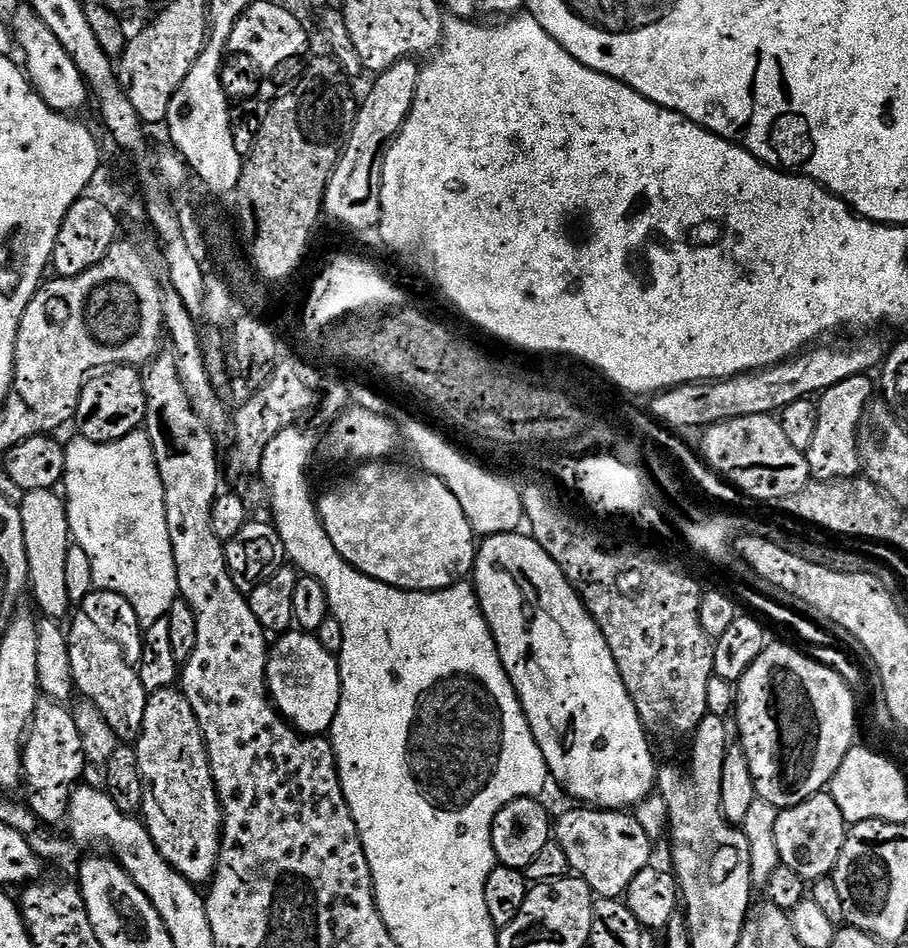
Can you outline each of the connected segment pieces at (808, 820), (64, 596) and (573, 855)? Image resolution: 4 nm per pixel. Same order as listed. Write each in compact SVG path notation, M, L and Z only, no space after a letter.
M827 791L806 798L798 806L780 810L774 826L774 838L780 854L780 863L794 870L805 882L820 880L836 868L844 852L846 821L838 802Z
M53 489L30 491L25 493L18 507L26 542L31 595L33 592L39 608L48 617L62 618L72 607L69 587L66 586L66 562L71 555L72 537L65 499Z
M576 806L573 812L564 812L554 824L554 840L560 843L560 848L564 851L564 856L568 859L568 864L573 873L591 886L593 893L597 897L620 898L625 895L634 882L634 874L638 870L649 867L652 860L652 840L648 837L648 832L644 829L644 824L634 817L628 816L624 810L597 810L592 806Z

